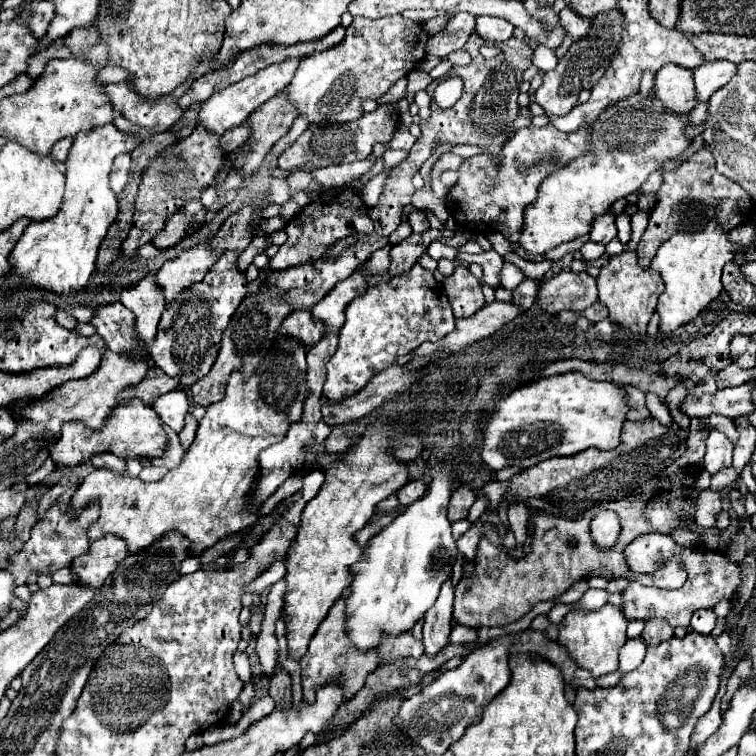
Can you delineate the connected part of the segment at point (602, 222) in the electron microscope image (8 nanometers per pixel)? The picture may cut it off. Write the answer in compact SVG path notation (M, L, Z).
M607 211L603 215L597 215L593 219L593 229L589 233L591 241L607 245L615 235L617 235L617 227L615 227L615 215L611 211Z

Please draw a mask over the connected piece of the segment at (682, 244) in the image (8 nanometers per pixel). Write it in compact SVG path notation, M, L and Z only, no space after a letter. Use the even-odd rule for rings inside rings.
M709 221L705 229L695 235L677 233L661 245L651 261L651 269L655 269L665 283L665 291L661 293L655 309L659 315L659 331L663 335L669 335L677 331L677 327L693 321L713 299L719 297L723 291L721 269L725 263L735 259L735 253L737 245L727 241L727 235L719 225L715 225L715 221Z

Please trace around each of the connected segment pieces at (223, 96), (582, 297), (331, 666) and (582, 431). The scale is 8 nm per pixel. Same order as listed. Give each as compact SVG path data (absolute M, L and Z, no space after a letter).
M295 57L295 59L285 59L281 63L275 63L275 65L269 65L261 71L257 71L255 75L227 87L227 89L221 89L217 93L213 93L211 99L203 101L201 103L201 111L197 115L197 125L207 129L209 133L217 133L217 135L223 135L227 129L231 127L237 127L241 125L243 121L247 121L247 117L259 107L263 105L265 101L269 101L271 97L275 97L279 91L283 91L291 79L293 79L293 73L297 71L299 63L301 63L303 57Z
M587 271L583 273L559 273L553 277L547 277L543 281L539 281L539 289L537 289L537 305L541 311L547 313L559 313L563 309L567 311L583 311L589 305L593 305L597 301L597 287L595 287L595 277L591 277Z
M339 599L327 619L319 625L317 633L313 635L309 643L309 651L301 659L301 677L303 677L303 701L313 703L315 701L315 689L319 685L337 681L343 685L343 697L349 701L357 695L357 691L365 685L365 677L375 671L375 665L379 661L377 653L355 653L351 649L351 641L347 641L347 635L343 633L343 599Z
M581 373L537 379L511 391L493 405L487 425L483 427L483 439L479 441L477 453L487 467L499 471L511 465L527 469L545 459L575 455L589 447L597 447L603 451L615 449L615 445L619 445L619 433L625 423L625 415L627 415L625 389L619 385L611 385L607 381L591 381L587 377L581 377Z

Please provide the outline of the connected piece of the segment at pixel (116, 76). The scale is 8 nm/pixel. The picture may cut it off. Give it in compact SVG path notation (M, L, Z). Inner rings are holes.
M107 65L97 73L97 81L99 83L119 83L119 81L127 81L127 73L123 73L123 69Z

